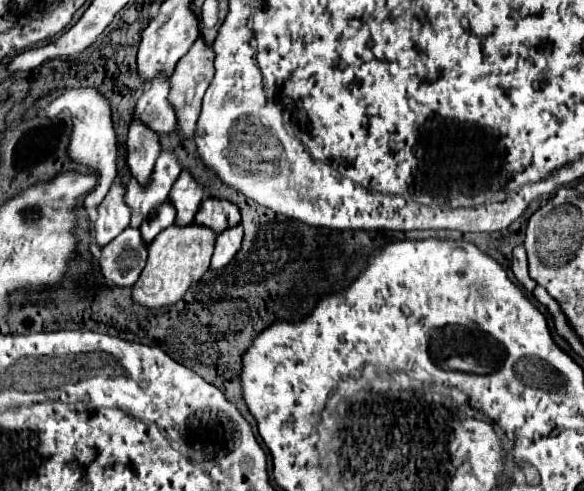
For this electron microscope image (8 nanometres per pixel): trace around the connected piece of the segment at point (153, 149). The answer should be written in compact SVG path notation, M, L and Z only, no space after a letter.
M134 119L130 123L130 131L128 131L128 167L132 171L132 175L140 181L146 183L154 161L160 155L160 143L158 143L158 135L154 135L154 131L146 125L142 125L142 121Z

